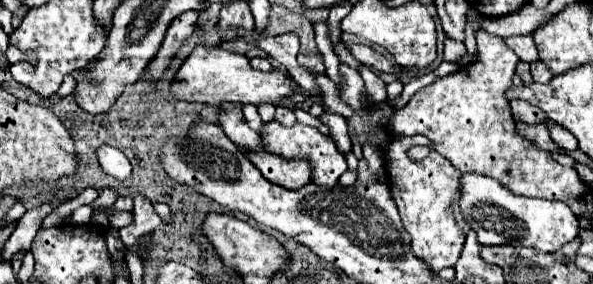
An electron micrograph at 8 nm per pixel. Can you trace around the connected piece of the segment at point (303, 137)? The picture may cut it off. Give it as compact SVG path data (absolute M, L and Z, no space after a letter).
M275 121L271 123L265 123L265 133L263 133L263 139L265 139L265 147L269 153L275 153L275 155L281 155L285 159L295 159L295 157L301 157L301 159L307 159L311 163L311 171L313 171L313 183L317 185L335 185L341 177L341 173L345 173L347 169L347 163L345 163L345 157L337 151L335 143L321 135L317 129L313 127L307 127L303 123L295 123L293 127L283 127Z

